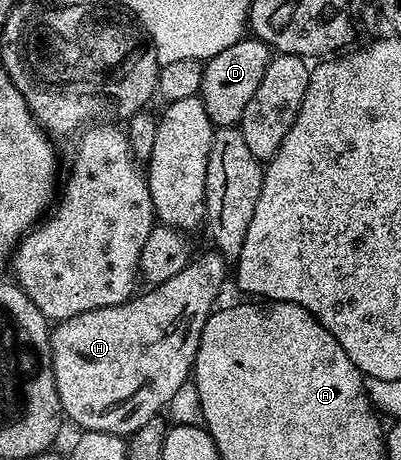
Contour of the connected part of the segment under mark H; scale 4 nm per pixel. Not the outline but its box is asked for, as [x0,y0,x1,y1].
[51,250,229,438]

